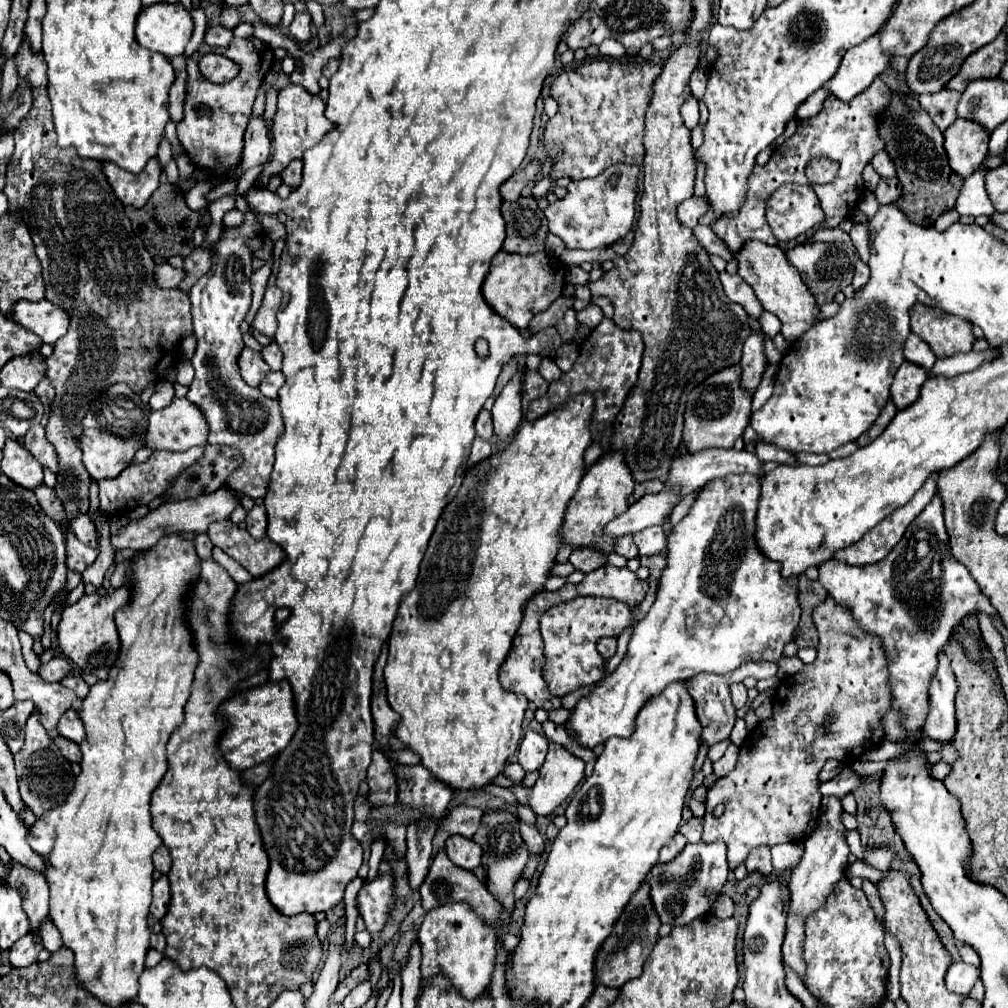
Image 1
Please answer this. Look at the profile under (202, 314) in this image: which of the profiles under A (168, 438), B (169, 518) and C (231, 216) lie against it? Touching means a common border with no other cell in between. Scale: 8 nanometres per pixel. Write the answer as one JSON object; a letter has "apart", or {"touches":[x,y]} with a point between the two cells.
{"A":{"touches":[204,416]},"B":{"touches":[233,488]},"C":{"touches":[240,225]}}

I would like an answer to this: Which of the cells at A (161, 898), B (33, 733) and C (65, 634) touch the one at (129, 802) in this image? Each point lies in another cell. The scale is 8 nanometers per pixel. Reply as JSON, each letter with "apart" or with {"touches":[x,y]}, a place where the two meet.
{"A":{"touches":[151,900]},"B":{"touches":[61,802]},"C":{"touches":[118,633]}}

